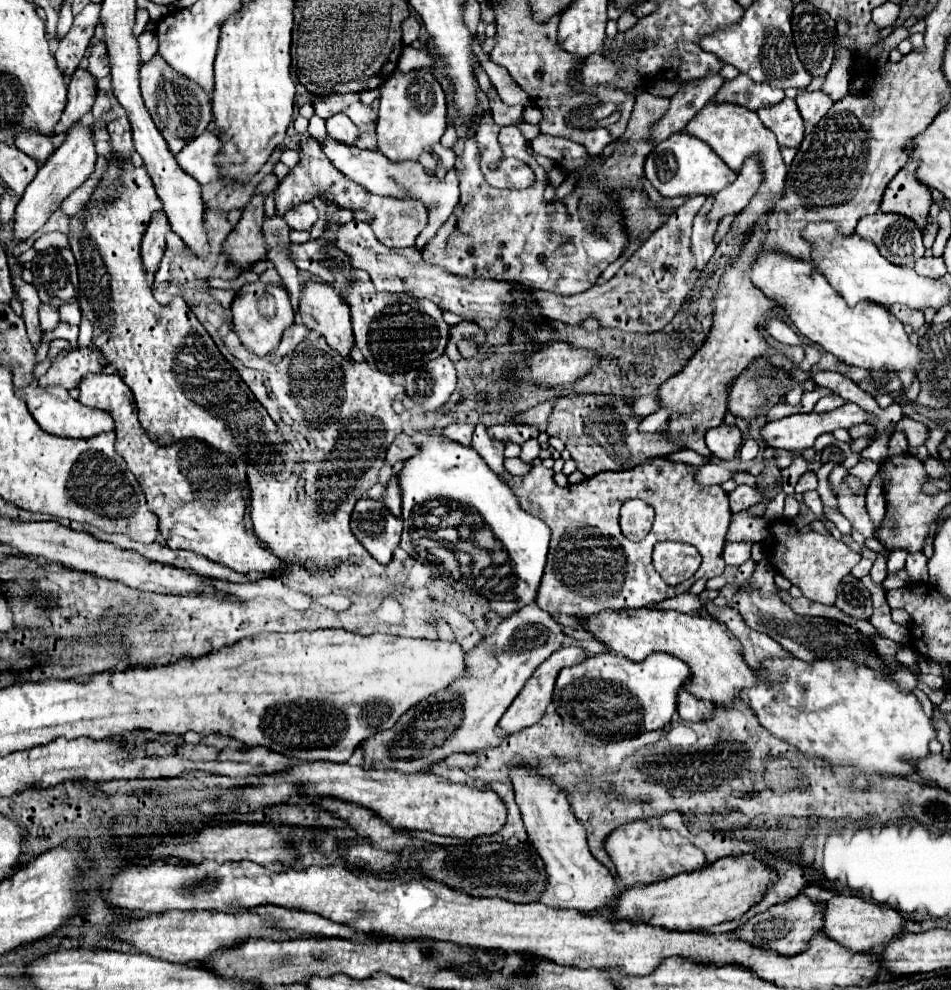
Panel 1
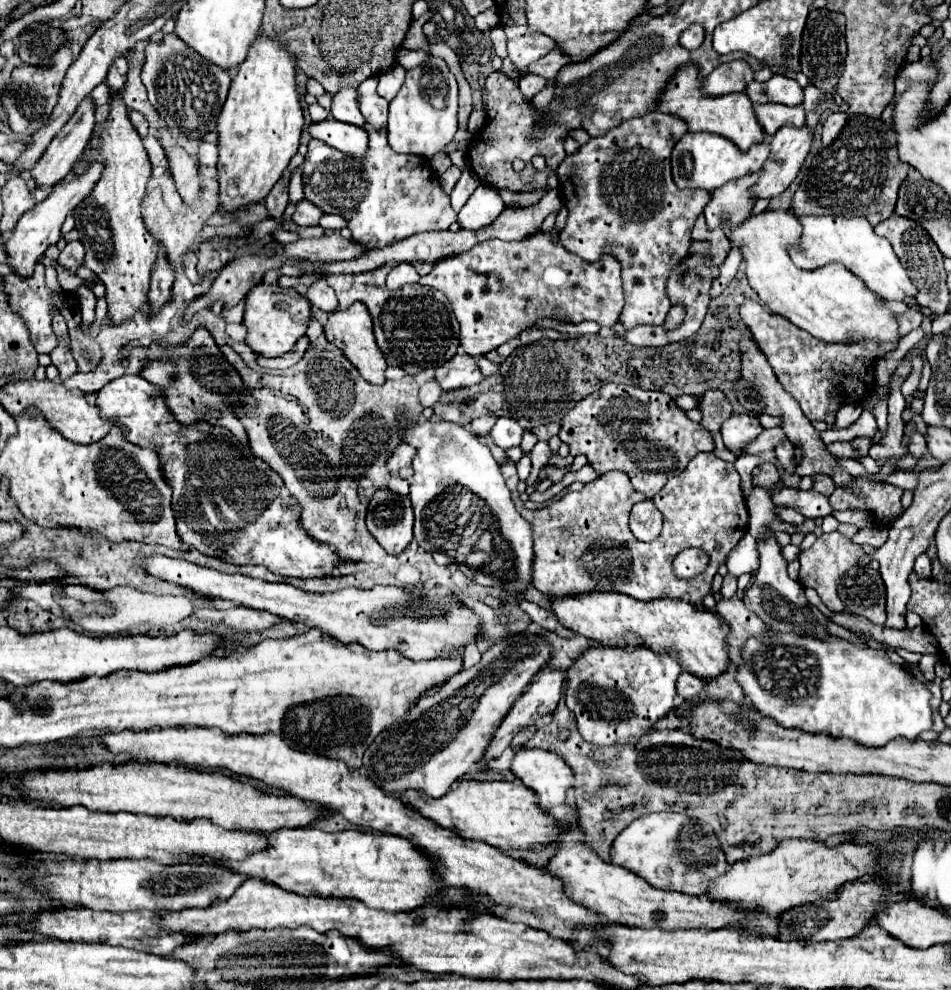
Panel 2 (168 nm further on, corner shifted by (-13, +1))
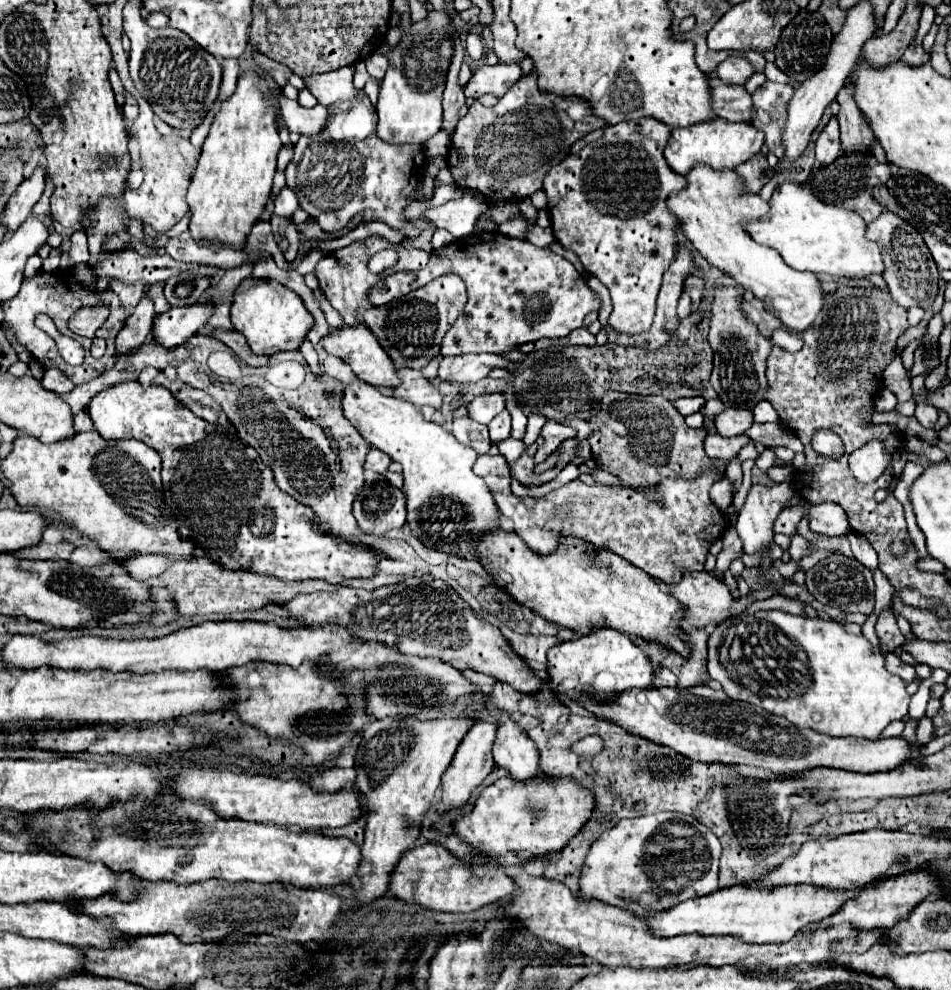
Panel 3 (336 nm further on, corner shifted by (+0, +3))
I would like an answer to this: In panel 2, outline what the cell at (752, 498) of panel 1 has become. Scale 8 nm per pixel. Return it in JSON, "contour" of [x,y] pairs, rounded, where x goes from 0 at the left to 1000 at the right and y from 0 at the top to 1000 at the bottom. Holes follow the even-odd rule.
{"contour":[[[822,492],[820,496],[810,496],[810,504],[816,512],[833,512],[841,516],[845,522],[869,522],[875,518],[875,512],[871,510],[871,502],[864,498],[858,498],[856,494],[852,496],[837,496],[831,492]]]}

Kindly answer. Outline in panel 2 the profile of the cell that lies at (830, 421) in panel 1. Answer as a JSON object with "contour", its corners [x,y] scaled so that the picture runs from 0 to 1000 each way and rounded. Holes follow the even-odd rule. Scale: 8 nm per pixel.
{"contour":[[[812,431],[812,433],[803,433],[795,445],[789,445],[787,447],[787,454],[782,454],[782,458],[789,458],[789,460],[797,460],[797,458],[803,458],[803,456],[810,456],[810,454],[816,454],[818,447],[822,447],[822,443],[826,441],[824,433],[822,431]]]}

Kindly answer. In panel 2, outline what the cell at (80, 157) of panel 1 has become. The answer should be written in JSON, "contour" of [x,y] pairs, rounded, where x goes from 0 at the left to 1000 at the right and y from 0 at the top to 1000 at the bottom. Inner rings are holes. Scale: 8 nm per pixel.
{"contour":[[[99,163],[93,167],[93,171],[88,175],[80,175],[80,173],[74,173],[72,179],[67,179],[63,185],[59,185],[55,189],[55,193],[50,195],[50,199],[42,205],[38,205],[32,213],[27,213],[21,223],[17,225],[15,229],[15,237],[6,243],[6,254],[11,258],[11,268],[15,270],[15,274],[23,280],[32,280],[34,274],[36,274],[36,268],[40,266],[40,260],[48,254],[50,247],[57,247],[61,245],[63,241],[63,229],[69,221],[69,217],[84,205],[93,199],[93,195],[99,191],[99,187],[103,185],[105,177],[109,173],[109,167]]]}

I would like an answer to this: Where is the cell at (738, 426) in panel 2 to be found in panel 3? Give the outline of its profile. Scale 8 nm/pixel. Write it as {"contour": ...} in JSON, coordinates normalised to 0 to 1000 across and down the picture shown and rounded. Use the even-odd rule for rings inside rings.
{"contour":[[[767,411],[752,421],[752,431],[758,441],[773,441],[792,429],[792,417],[788,413]]]}

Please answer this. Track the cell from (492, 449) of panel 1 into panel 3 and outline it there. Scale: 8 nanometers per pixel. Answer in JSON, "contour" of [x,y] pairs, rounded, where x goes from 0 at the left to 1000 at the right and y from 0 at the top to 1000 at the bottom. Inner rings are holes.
{"contour":[[[533,413],[527,415],[514,427],[514,439],[516,439],[516,445],[527,445],[527,443],[533,443],[537,439],[537,419]]]}

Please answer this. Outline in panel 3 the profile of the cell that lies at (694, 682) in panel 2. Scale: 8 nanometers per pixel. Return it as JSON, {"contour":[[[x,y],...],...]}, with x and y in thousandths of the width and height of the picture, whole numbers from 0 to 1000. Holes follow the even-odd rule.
{"contour":[[[691,674],[689,676],[689,686],[687,686],[689,694],[710,694],[712,692],[712,684],[699,676],[699,674]]]}

